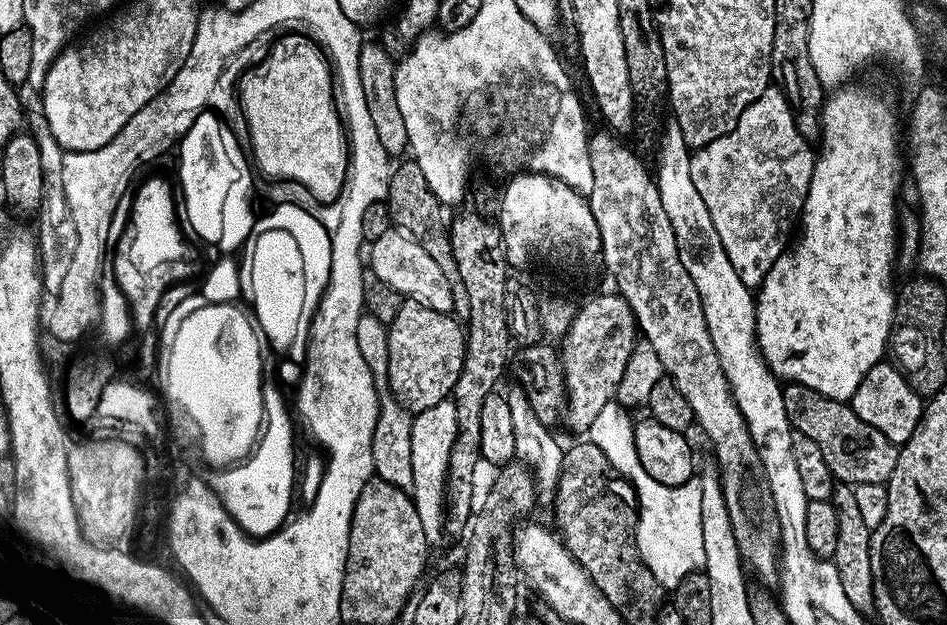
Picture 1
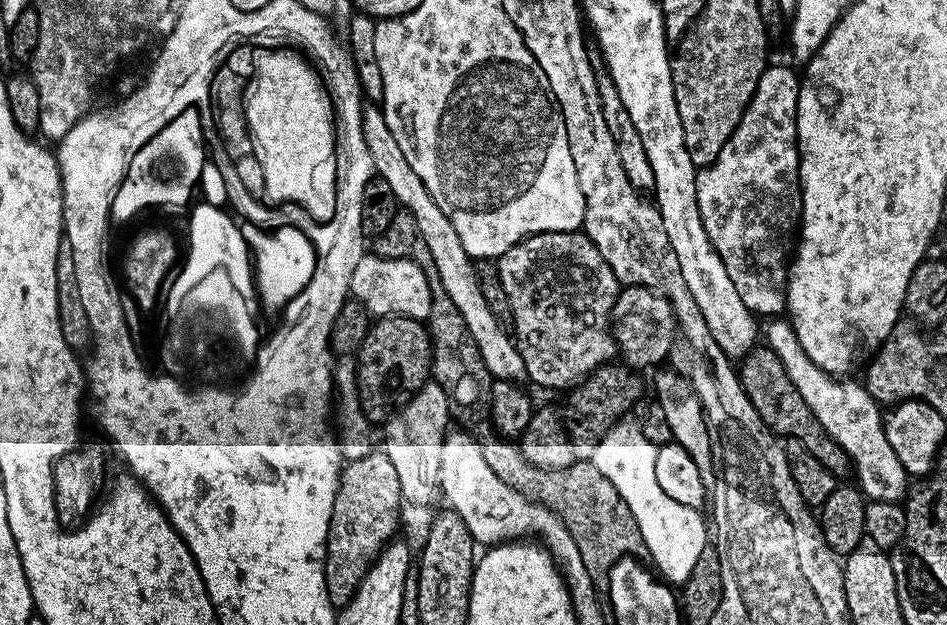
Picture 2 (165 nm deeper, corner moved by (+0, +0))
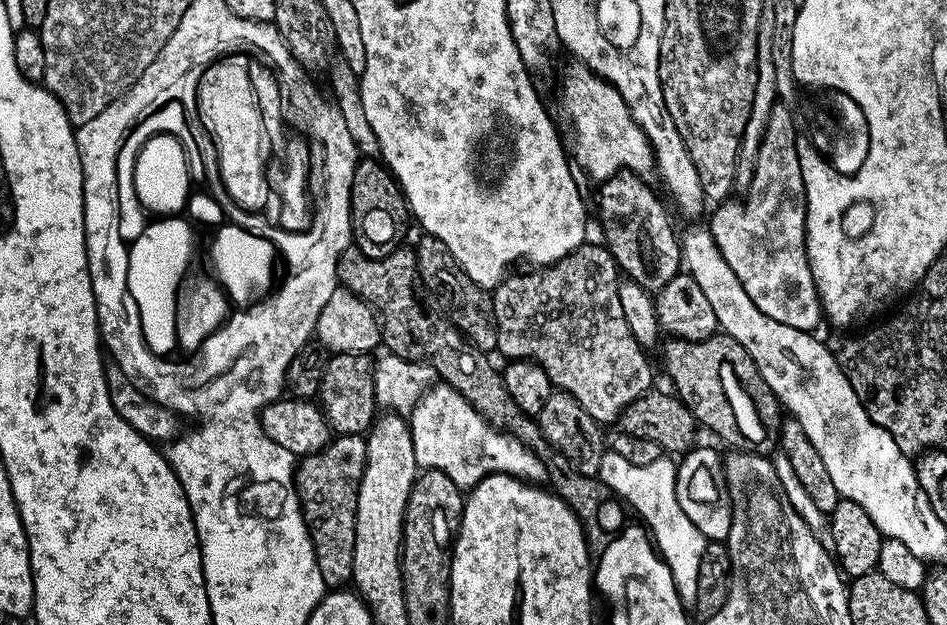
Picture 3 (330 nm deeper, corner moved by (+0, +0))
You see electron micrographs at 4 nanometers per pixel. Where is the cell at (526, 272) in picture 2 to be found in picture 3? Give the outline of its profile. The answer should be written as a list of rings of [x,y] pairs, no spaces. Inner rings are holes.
[[[625,170],[615,172],[599,185],[600,222],[604,226],[604,240],[613,257],[606,249],[585,242],[556,264],[536,266],[528,270],[532,272],[520,272],[517,276],[505,275],[491,293],[494,318],[497,319],[496,347],[499,354],[508,360],[533,360],[542,366],[553,385],[559,391],[578,398],[578,402],[582,402],[582,410],[602,426],[619,421],[626,406],[653,387],[648,356],[634,338],[626,322],[626,314],[622,314],[622,302],[618,302],[622,276],[616,273],[616,264],[627,279],[638,282],[638,286],[653,294],[664,288],[666,282],[670,282],[670,278],[674,278],[682,268],[682,244],[678,232],[676,236],[663,202],[656,197],[648,182],[645,177]]]

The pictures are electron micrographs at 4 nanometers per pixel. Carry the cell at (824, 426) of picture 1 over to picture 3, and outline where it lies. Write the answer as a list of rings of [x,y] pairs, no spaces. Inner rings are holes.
[[[717,334],[705,340],[668,338],[663,344],[664,368],[672,379],[671,387],[703,427],[705,424],[717,428],[724,436],[740,432],[742,439],[760,450],[777,447],[777,433],[782,427],[780,402],[758,374],[758,366],[750,354],[733,336]],[[719,412],[724,413],[716,417]]]

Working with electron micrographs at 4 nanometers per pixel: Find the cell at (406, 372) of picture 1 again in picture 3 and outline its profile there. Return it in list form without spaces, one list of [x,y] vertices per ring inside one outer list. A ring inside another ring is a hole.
[[[337,352],[329,355],[328,365],[322,374],[318,403],[333,433],[341,436],[367,433],[378,412],[373,361],[359,352]]]

